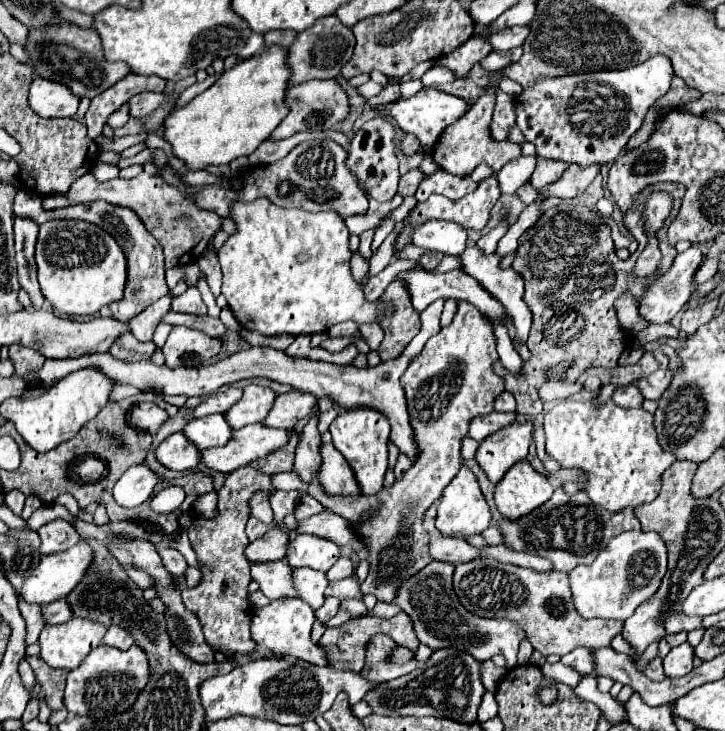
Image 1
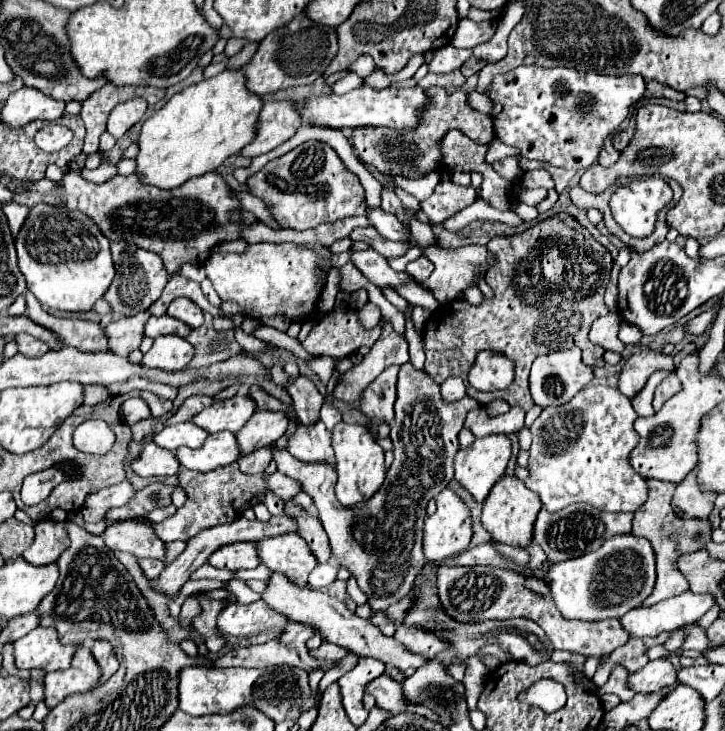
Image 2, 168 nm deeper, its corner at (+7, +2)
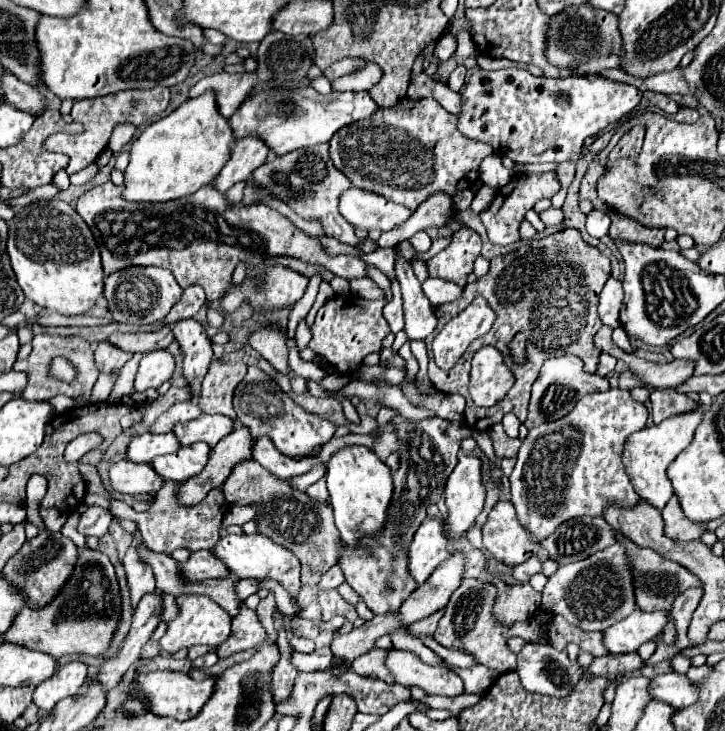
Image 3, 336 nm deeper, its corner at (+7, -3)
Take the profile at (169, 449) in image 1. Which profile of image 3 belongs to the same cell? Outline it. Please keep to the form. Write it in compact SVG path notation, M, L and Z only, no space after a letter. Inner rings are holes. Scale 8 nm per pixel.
M128 460L114 462L108 470L110 490L122 494L154 494L162 488L164 480L150 470L148 464L134 464Z

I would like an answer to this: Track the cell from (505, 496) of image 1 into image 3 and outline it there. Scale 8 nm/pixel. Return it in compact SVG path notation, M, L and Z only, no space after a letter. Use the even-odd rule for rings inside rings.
M498 502L494 506L482 532L484 548L506 566L518 566L540 552L540 546L530 542L530 534L518 524L510 502Z

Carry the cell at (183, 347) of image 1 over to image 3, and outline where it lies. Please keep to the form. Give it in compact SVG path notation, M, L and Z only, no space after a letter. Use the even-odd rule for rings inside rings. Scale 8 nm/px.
M154 350L142 356L136 380L134 380L134 392L144 392L148 388L158 388L162 382L170 380L174 372L174 358L166 350Z

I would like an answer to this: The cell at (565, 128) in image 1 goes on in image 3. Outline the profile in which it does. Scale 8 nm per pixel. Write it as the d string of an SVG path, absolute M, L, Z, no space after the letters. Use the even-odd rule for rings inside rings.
M504 68L496 72L474 70L460 90L462 112L458 116L458 130L472 140L486 142L498 156L508 156L520 164L540 162L564 162L578 160L582 142L588 136L600 134L608 126L616 124L622 116L632 112L642 92L630 84L620 84L602 76L572 76L572 78L546 78L534 76L522 68Z

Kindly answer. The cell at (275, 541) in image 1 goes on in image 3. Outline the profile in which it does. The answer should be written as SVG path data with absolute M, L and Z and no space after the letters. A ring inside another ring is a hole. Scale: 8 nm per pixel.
M196 550L190 554L190 558L180 564L182 580L186 582L202 582L208 578L226 578L230 572L226 566L210 552L210 550Z

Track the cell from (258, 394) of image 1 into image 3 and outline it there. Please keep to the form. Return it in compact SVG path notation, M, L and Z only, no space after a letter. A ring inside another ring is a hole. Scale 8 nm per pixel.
M200 414L196 420L184 424L178 422L172 432L184 446L194 442L206 442L208 446L214 446L232 432L232 420L222 414Z

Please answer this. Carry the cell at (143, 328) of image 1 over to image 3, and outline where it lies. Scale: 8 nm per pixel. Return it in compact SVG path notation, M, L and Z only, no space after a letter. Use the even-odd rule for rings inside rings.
M100 342L96 352L94 352L94 362L98 366L100 372L118 372L128 360L132 358L130 352L122 352L116 346L112 346L110 342Z

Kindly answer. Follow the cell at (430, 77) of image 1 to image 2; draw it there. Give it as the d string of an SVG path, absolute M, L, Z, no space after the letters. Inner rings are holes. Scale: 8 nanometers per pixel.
M446 45L438 49L428 63L430 73L450 73L462 67L462 63L472 56L470 49L456 49L452 45Z

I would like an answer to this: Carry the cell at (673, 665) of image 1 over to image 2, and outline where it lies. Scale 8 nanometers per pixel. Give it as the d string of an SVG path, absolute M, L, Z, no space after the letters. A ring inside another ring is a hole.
M668 657L650 661L646 667L632 673L628 679L628 685L638 693L652 693L672 683L676 683L676 667L670 663Z

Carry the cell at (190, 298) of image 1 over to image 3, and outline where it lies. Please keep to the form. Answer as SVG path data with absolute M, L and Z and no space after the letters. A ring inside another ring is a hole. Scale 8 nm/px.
M194 318L176 322L172 332L184 356L182 376L188 382L190 394L196 398L200 394L202 380L212 362L212 344L204 332L204 326Z

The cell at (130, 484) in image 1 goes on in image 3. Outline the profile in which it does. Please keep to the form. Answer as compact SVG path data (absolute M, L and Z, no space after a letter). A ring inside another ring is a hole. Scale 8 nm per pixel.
M88 506L86 512L78 520L78 532L84 536L104 536L108 532L108 526L112 522L112 514L100 506Z

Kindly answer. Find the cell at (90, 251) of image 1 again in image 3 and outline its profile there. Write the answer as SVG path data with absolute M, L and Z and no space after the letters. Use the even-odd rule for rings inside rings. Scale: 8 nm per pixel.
M56 198L24 206L8 224L8 244L16 280L28 300L64 316L84 314L102 294L104 272L94 236L82 216Z

